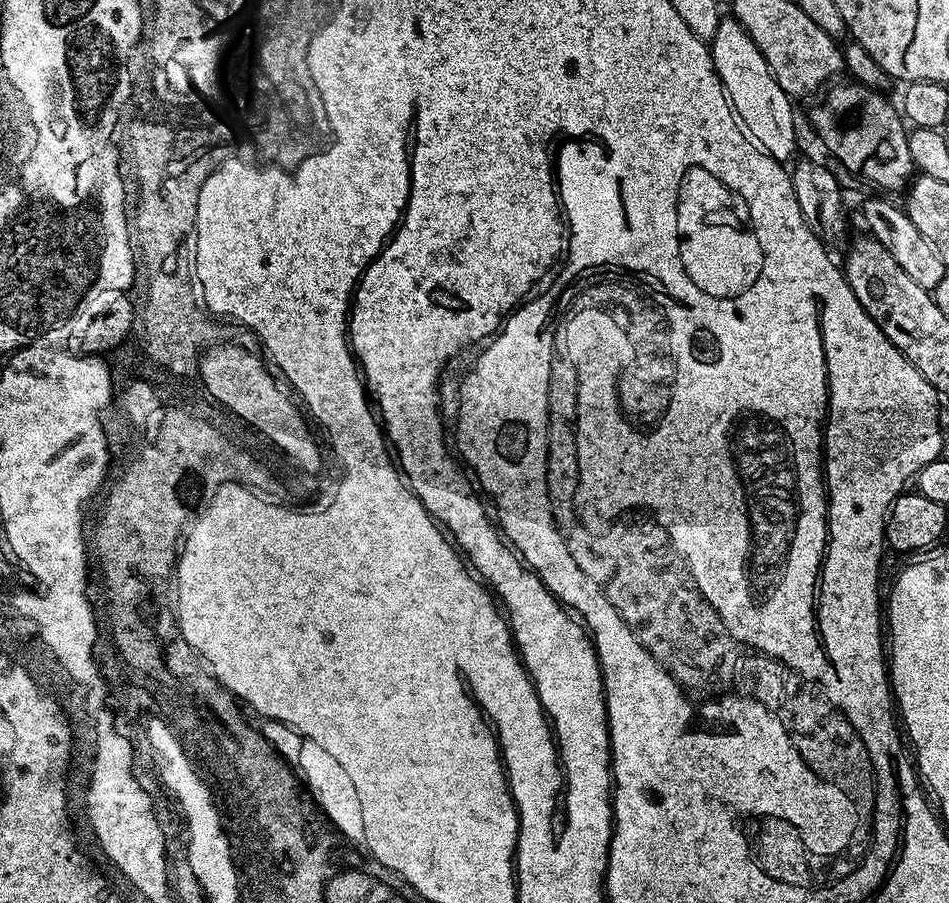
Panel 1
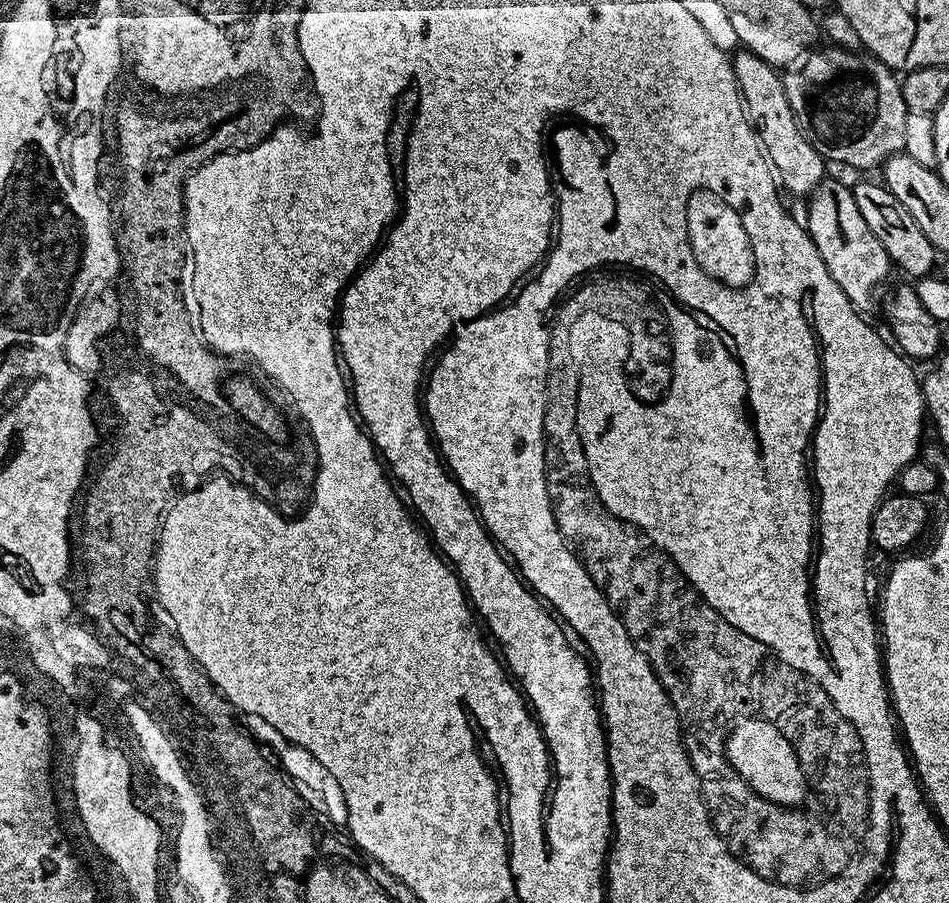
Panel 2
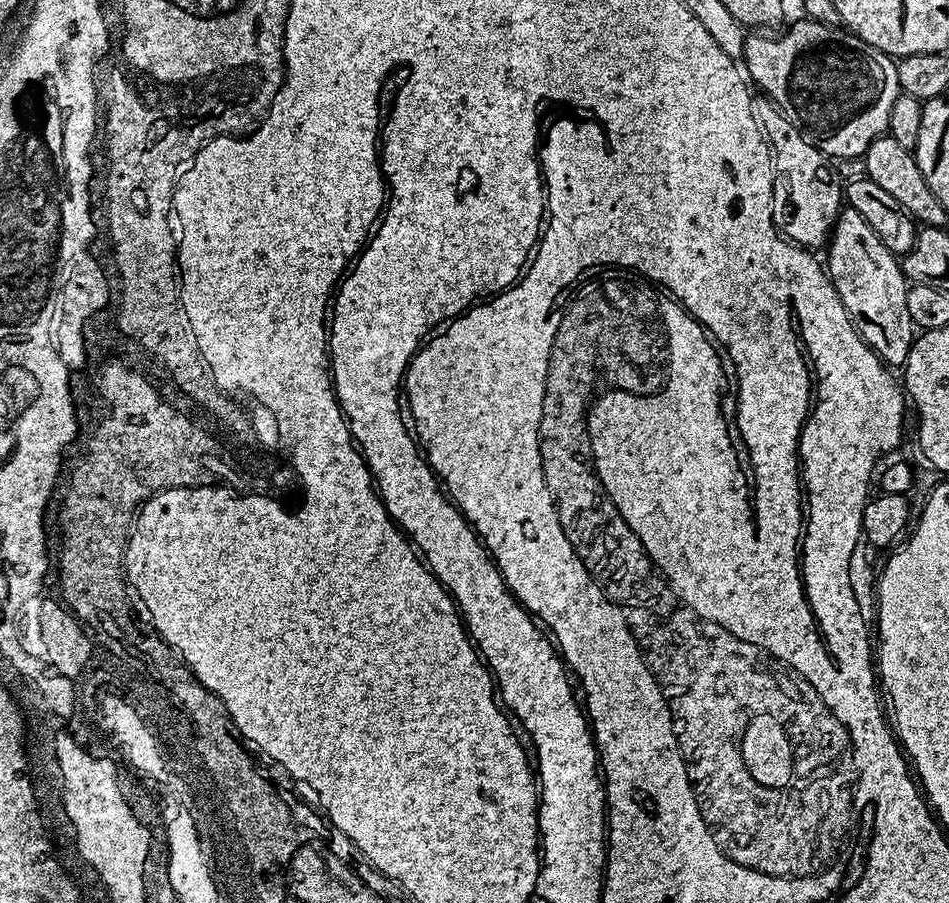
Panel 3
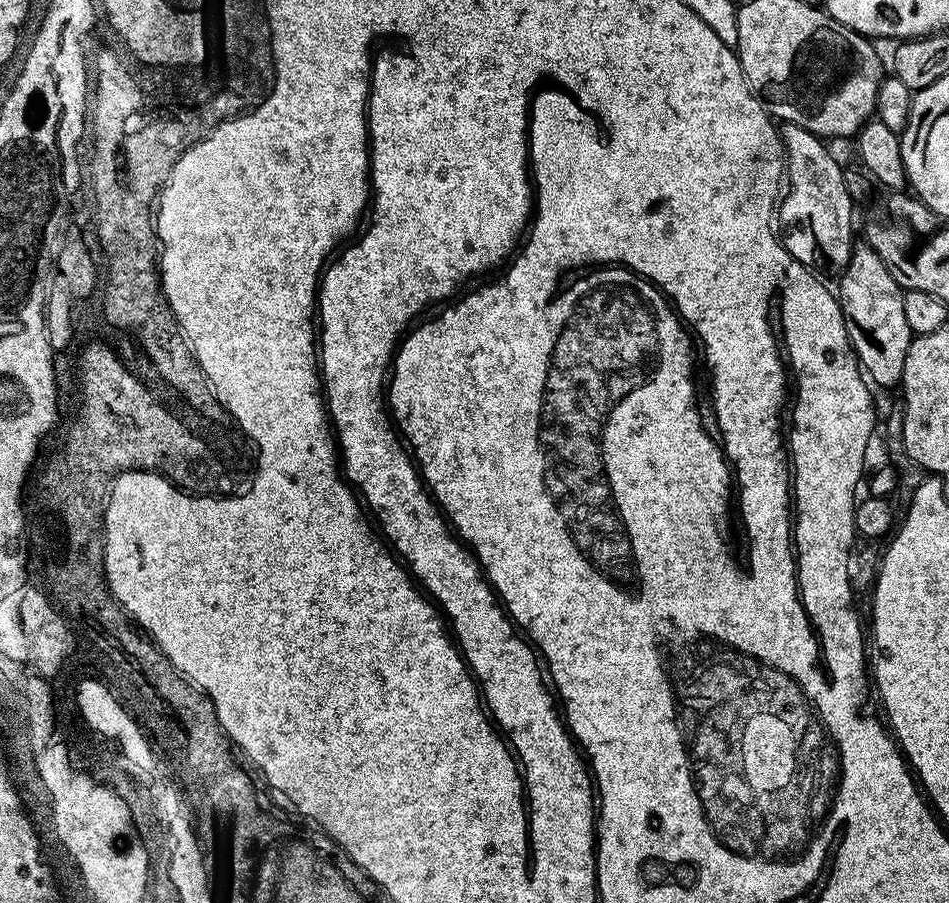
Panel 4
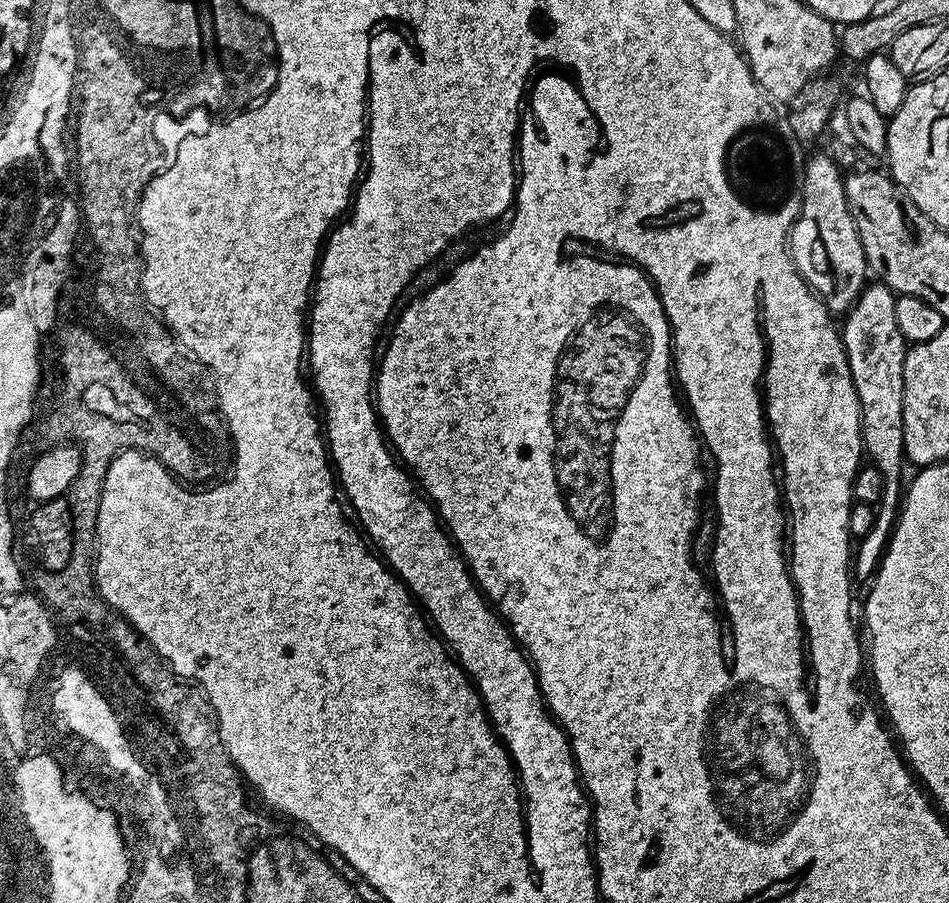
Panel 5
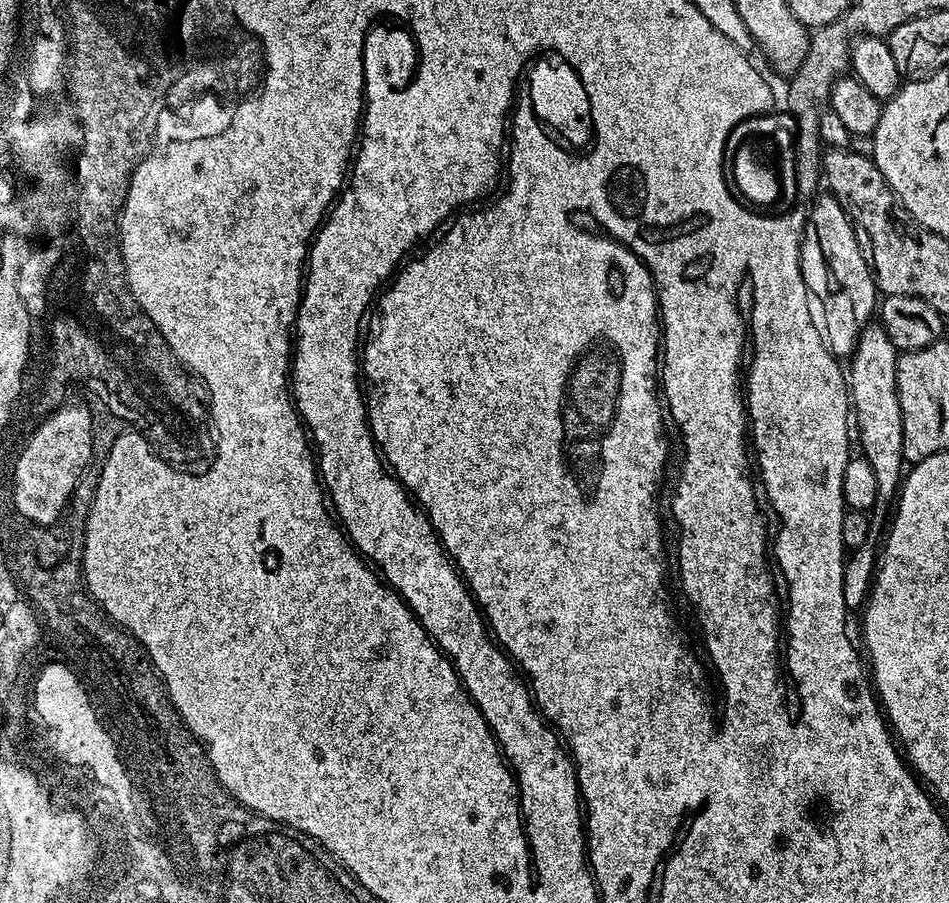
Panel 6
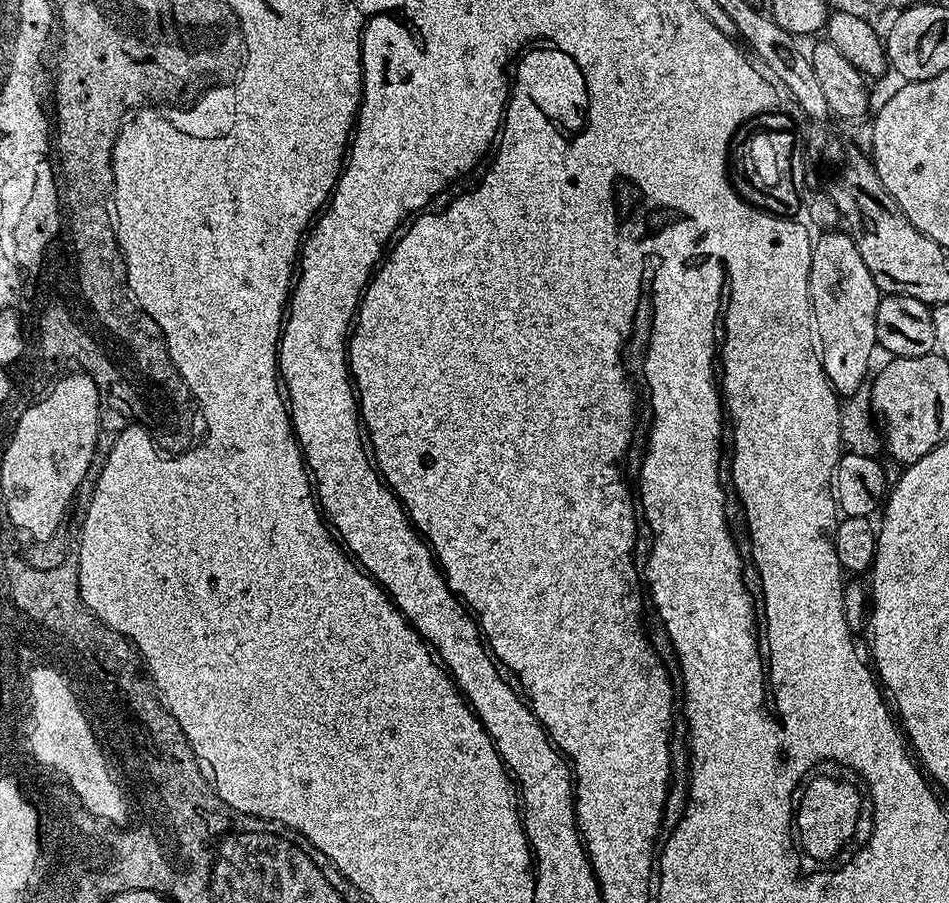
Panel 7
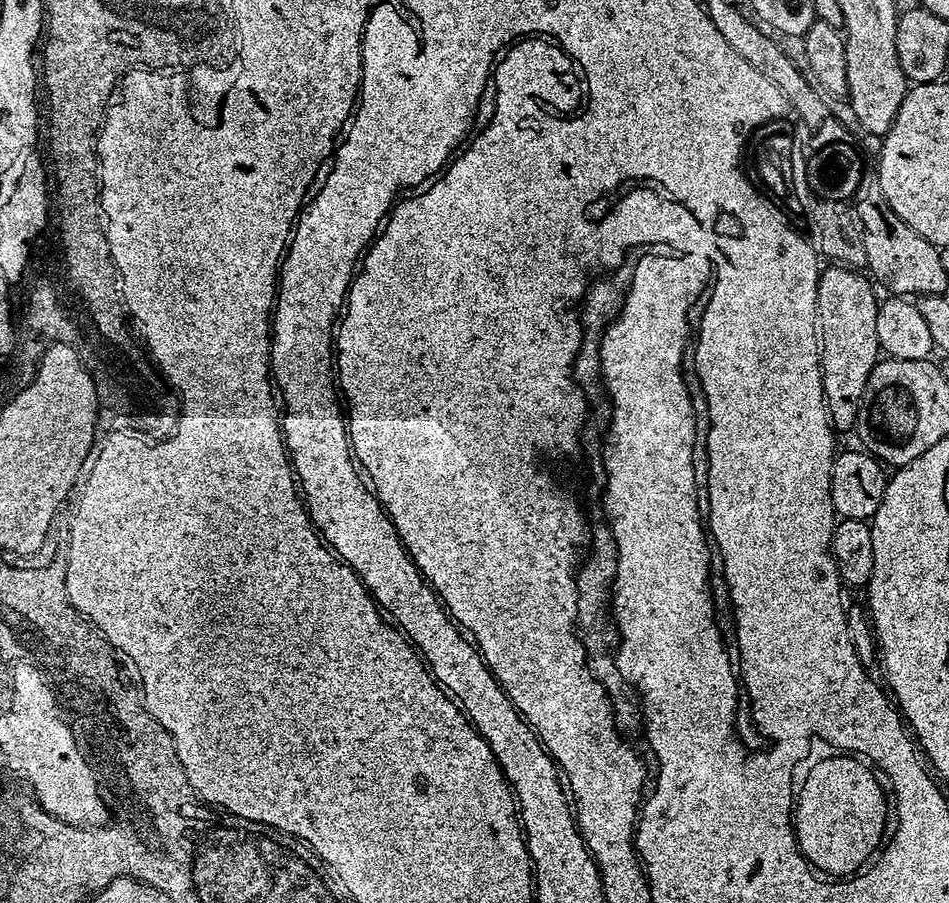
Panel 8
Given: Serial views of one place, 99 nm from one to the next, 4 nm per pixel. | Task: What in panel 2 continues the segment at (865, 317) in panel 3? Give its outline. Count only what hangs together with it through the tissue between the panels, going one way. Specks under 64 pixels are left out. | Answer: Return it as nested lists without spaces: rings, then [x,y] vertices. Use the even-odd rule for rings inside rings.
[[[825,178],[812,195],[807,197],[806,204],[806,231],[814,246],[818,246],[818,254],[822,254],[826,270],[830,270],[830,278],[838,282],[848,298],[848,303],[859,313],[870,311],[874,306],[875,289],[892,271],[892,263],[882,242],[874,237],[867,223],[863,221],[862,214],[855,205],[851,187],[840,180]]]

